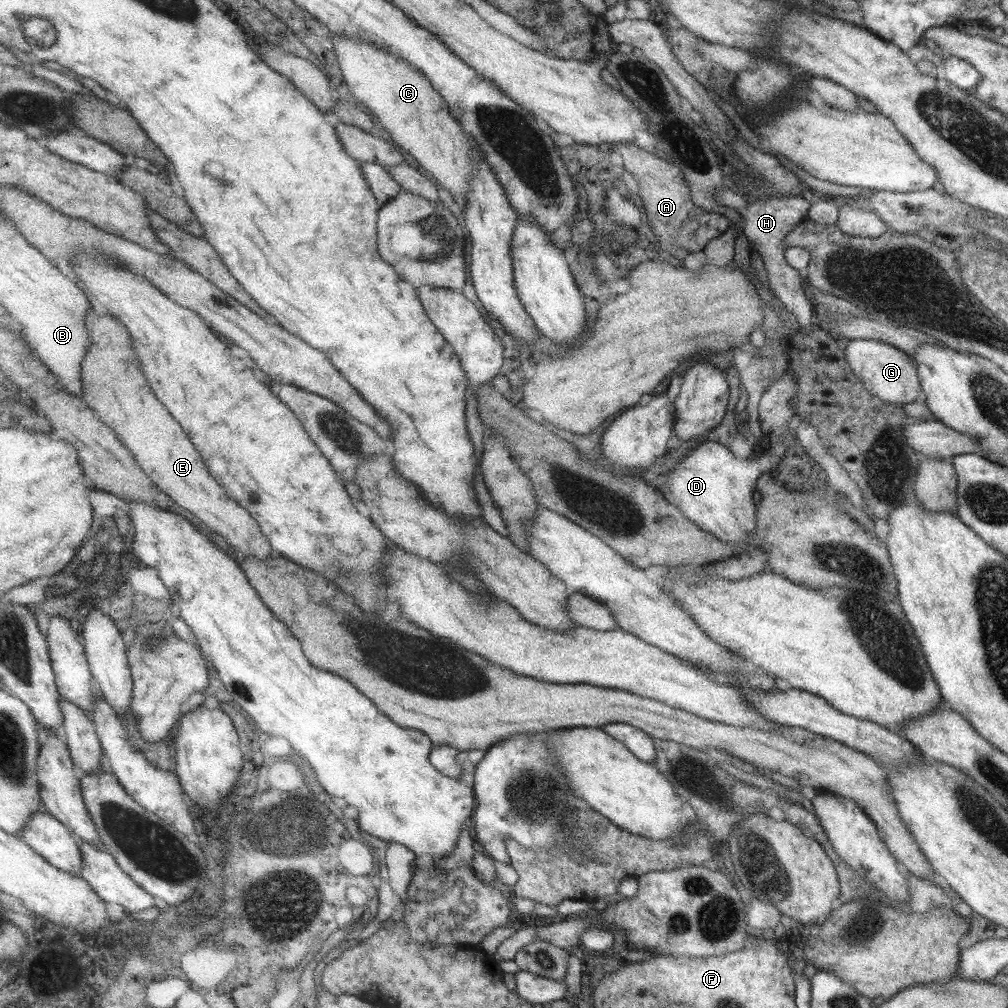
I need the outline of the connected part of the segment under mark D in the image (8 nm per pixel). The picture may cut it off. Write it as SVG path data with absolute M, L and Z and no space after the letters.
M793 415L790 418L790 434L771 444L767 452L755 456L753 459L737 459L733 457L727 447L717 443L704 441L689 451L673 468L665 468L661 475L667 485L673 505L695 524L701 531L715 537L723 543L743 543L751 537L755 528L755 502L753 494L756 480L765 471L775 470L778 462L783 458L784 448L791 443L797 443L795 428L801 418Z

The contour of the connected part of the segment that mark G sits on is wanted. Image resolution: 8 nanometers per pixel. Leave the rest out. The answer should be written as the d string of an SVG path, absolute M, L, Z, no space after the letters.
M851 339L844 348L844 357L862 384L873 395L887 404L909 403L922 393L913 358L901 349L879 340Z

